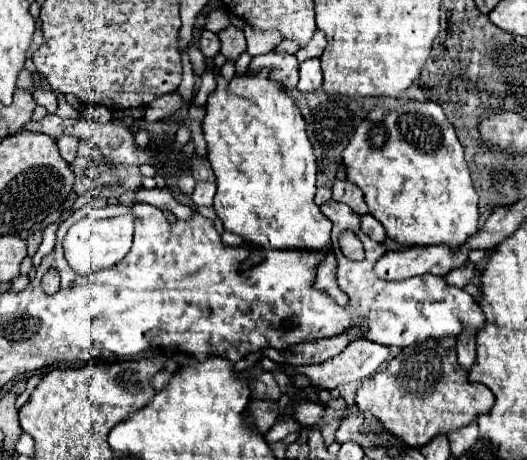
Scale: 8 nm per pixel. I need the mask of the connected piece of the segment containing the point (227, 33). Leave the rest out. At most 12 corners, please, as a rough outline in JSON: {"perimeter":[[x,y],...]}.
{"perimeter":[[227,27],[219,33],[221,55],[237,61],[247,51],[241,29]]}

